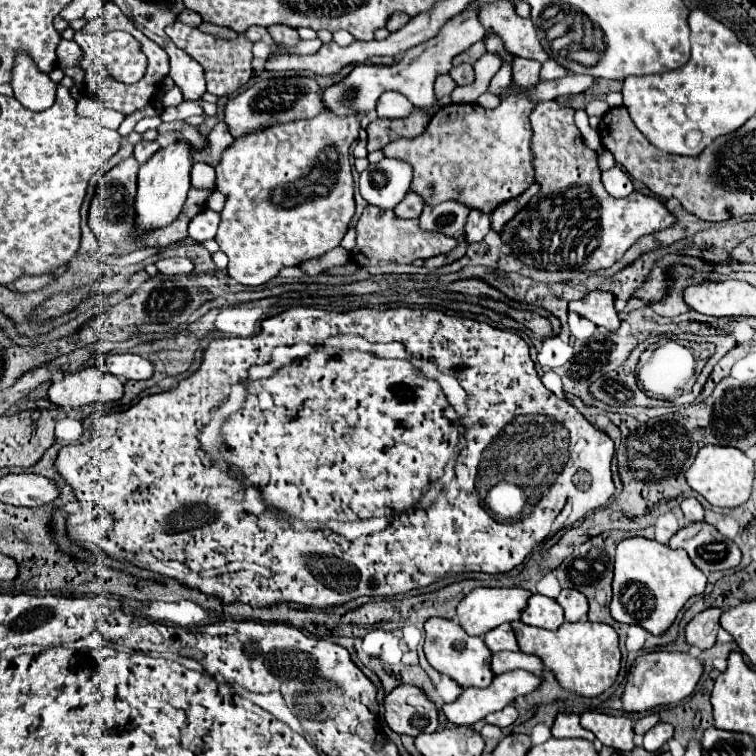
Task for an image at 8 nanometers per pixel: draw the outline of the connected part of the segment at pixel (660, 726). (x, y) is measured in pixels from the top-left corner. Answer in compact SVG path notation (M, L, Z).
M657 723L657 727L649 729L643 737L643 749L647 751L659 751L669 739L673 737L673 725L669 723Z

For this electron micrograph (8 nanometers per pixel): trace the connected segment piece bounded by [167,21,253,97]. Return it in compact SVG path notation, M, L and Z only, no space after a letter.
M175 21L173 25L167 27L167 35L171 37L171 41L177 47L181 47L187 55L191 55L203 67L205 79L207 79L207 93L211 93L211 95L229 97L235 91L239 91L253 75L253 67L251 67L251 59L253 59L251 47L253 47L253 43L245 35L239 35L233 41L223 41L223 39L215 39L213 35L201 33L195 27L183 25L179 21Z

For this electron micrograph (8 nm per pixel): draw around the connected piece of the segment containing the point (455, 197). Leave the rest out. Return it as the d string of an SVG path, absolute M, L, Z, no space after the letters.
M515 59L511 63L513 85L517 93L501 99L497 109L483 109L481 105L447 105L433 115L425 135L417 139L399 139L383 147L383 155L391 159L401 159L413 167L411 191L417 193L425 205L439 205L443 201L457 201L467 205L469 209L477 209L481 213L493 213L501 203L519 197L527 187L533 185L533 153L531 153L531 123L529 115L535 103L529 99L529 91L539 81L541 65L533 59Z

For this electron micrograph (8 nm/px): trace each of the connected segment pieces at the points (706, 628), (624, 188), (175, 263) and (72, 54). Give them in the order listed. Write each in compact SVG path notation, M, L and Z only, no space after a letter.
M711 607L699 615L695 615L687 629L685 629L685 637L689 645L695 645L699 649L709 649L715 645L717 639L717 631L719 631L719 617L721 617L721 609Z
M617 165L611 167L609 171L605 171L601 175L601 179L603 179L607 193L613 195L613 197L627 197L629 193L633 193L633 183L631 183L629 175Z
M171 257L171 259L161 259L155 263L163 275L187 275L193 271L193 263L183 257Z
M61 39L55 53L57 53L59 65L63 65L63 67L75 67L77 61L81 59L81 55L83 55L81 47L75 41L67 41L67 39Z

